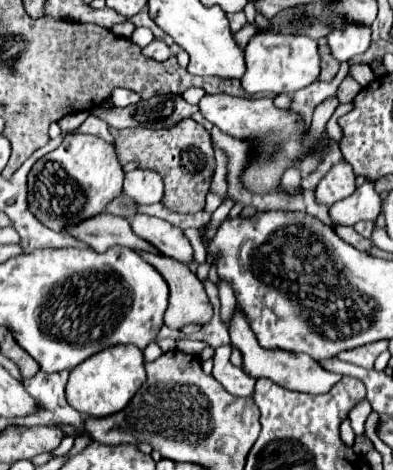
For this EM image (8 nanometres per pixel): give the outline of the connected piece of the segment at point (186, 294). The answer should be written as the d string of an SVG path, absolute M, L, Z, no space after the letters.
M144 251L140 255L162 273L162 277L166 279L166 283L170 287L170 303L168 303L168 309L164 313L164 325L180 331L184 325L190 325L190 323L198 323L198 325L210 323L214 309L210 305L210 299L204 291L202 281L196 277L196 273L192 273L184 263L176 263L174 259L164 257L164 255L154 255L154 253L144 253Z

